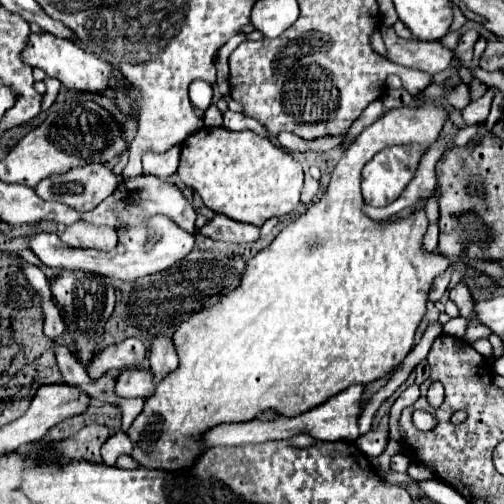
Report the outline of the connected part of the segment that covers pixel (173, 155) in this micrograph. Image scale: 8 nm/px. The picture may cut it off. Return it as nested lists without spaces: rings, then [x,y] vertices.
[[[171,148],[165,154],[149,154],[149,162],[143,162],[143,172],[145,174],[153,174],[159,178],[167,178],[177,170],[179,164],[179,148]]]

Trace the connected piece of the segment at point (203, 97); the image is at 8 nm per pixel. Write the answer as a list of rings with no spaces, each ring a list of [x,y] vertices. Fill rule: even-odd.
[[[195,80],[189,86],[189,98],[191,98],[191,104],[195,108],[207,110],[209,104],[211,104],[211,84],[203,82],[203,80]]]

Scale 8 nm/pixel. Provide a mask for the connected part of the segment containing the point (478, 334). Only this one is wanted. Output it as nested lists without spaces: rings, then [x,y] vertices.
[[[473,318],[473,320],[469,322],[469,326],[467,326],[463,338],[465,338],[469,344],[473,344],[473,342],[477,342],[479,338],[487,338],[487,336],[489,336],[489,328],[483,326],[477,318]]]

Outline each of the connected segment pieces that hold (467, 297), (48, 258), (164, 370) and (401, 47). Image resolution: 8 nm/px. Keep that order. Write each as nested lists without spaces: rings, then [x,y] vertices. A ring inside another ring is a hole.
[[[459,282],[455,288],[451,288],[449,300],[455,302],[455,306],[459,308],[459,316],[463,316],[463,318],[471,316],[475,300],[473,300],[473,296],[471,296],[471,292],[469,292],[469,288],[467,288],[465,282]]]
[[[157,216],[149,218],[141,228],[123,228],[119,230],[119,244],[113,252],[93,252],[93,250],[77,250],[69,248],[59,240],[57,234],[37,234],[31,242],[31,250],[39,256],[43,264],[53,268],[57,274],[63,270],[83,270],[97,272],[101,276],[109,276],[115,280],[137,280],[141,276],[149,276],[169,268],[171,264],[183,260],[195,246],[195,236],[173,224],[169,218],[161,216],[161,224],[157,224]],[[149,234],[155,234],[155,240]]]
[[[155,338],[149,352],[153,384],[159,384],[169,372],[177,368],[177,354],[171,338]]]
[[[381,28],[383,42],[387,46],[387,60],[415,68],[427,74],[437,74],[449,68],[453,52],[439,42],[421,42],[421,40],[403,40],[395,34],[393,28]]]

